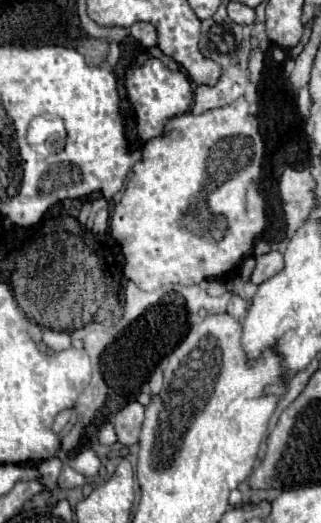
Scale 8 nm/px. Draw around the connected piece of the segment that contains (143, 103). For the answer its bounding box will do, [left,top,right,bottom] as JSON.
[126,59,194,141]

